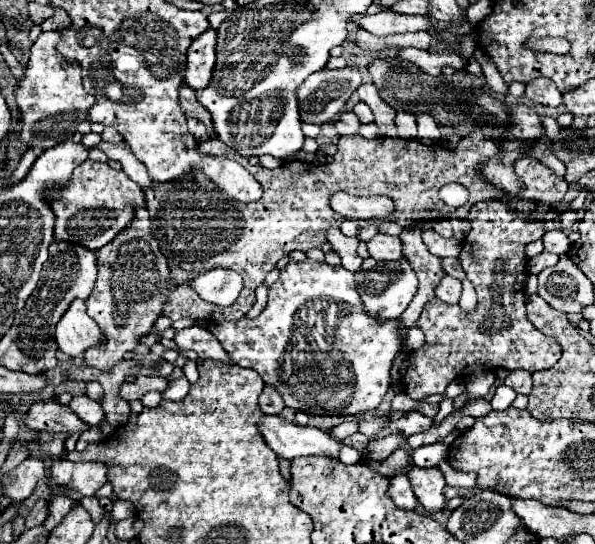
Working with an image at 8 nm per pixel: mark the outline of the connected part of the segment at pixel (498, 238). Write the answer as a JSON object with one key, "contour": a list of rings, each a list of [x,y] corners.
{"contour":[[[489,200],[479,202],[471,208],[467,220],[471,222],[471,232],[467,234],[463,242],[463,250],[459,254],[461,268],[465,270],[467,278],[471,280],[475,292],[477,292],[477,306],[471,312],[465,312],[461,306],[449,306],[441,302],[439,298],[433,298],[429,306],[421,312],[421,318],[417,326],[425,334],[425,344],[409,354],[409,366],[403,374],[403,390],[413,400],[423,400],[431,394],[445,394],[447,386],[459,378],[465,376],[465,372],[473,370],[493,370],[493,368],[505,368],[505,370],[527,370],[527,372],[539,372],[549,370],[559,358],[561,358],[561,346],[555,338],[541,334],[525,314],[525,280],[527,280],[527,256],[525,246],[533,240],[539,240],[545,230],[543,222],[529,222],[527,214],[519,214],[509,210],[507,202]]]}

